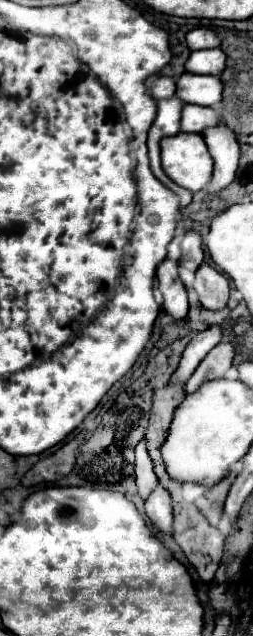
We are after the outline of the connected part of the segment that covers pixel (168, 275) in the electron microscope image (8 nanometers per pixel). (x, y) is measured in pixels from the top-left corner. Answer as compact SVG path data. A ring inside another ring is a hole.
M173 259L161 261L157 267L157 279L159 279L159 289L163 293L163 309L173 319L185 319L189 305L187 305L185 285L179 277L177 261Z

